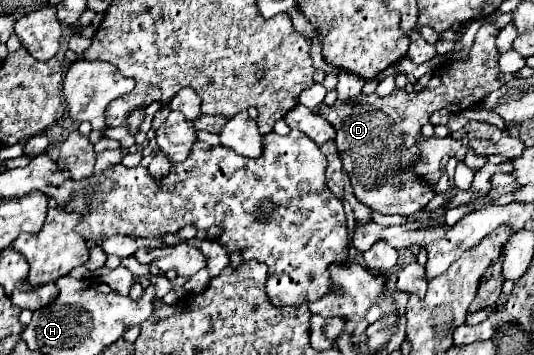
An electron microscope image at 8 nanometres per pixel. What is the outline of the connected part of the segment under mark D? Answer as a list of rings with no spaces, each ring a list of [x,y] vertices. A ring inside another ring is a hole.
[[[486,21],[480,27],[468,57],[442,63],[434,71],[430,83],[418,93],[396,89],[388,97],[378,97],[376,93],[358,95],[348,101],[336,101],[336,105],[320,111],[320,115],[336,129],[336,147],[360,203],[384,215],[410,215],[424,209],[428,201],[434,199],[436,193],[428,187],[428,183],[420,183],[420,179],[412,179],[412,175],[408,175],[408,167],[412,167],[418,155],[416,139],[422,137],[422,125],[434,111],[448,109],[458,115],[464,109],[484,101],[492,91],[504,87],[498,79],[500,53],[494,43],[496,35],[498,27]]]

